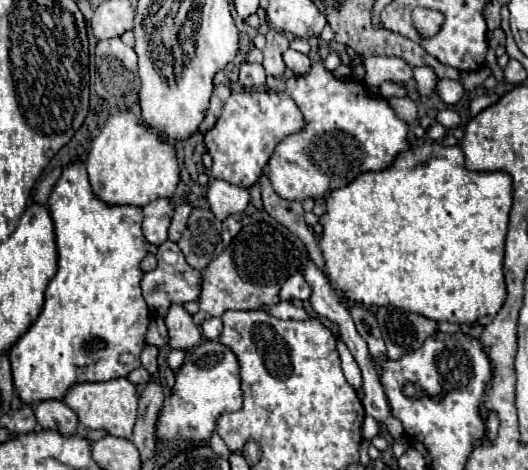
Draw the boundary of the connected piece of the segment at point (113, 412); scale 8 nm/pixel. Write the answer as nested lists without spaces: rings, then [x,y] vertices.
[[[113,379],[105,383],[77,383],[65,395],[65,403],[77,413],[79,423],[85,429],[99,429],[123,439],[131,439],[137,417],[137,399],[137,389],[127,379]]]

